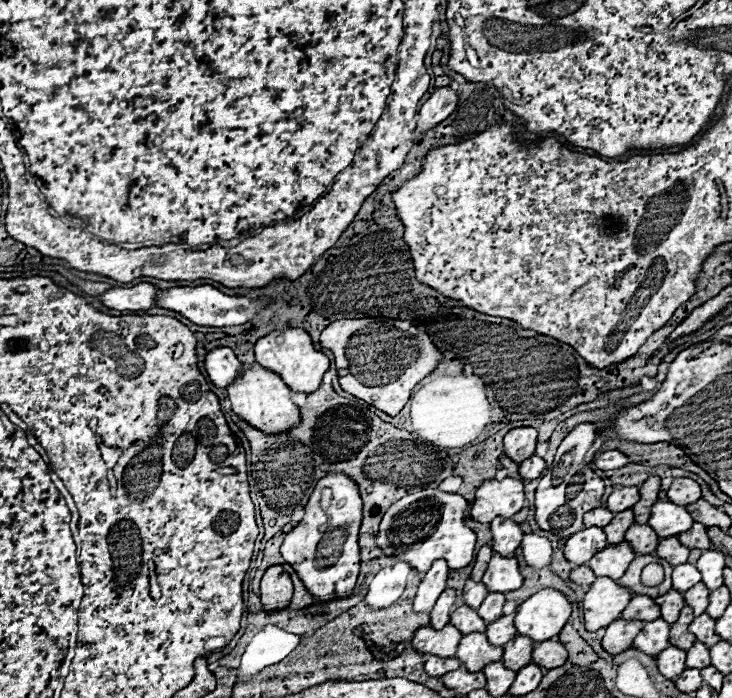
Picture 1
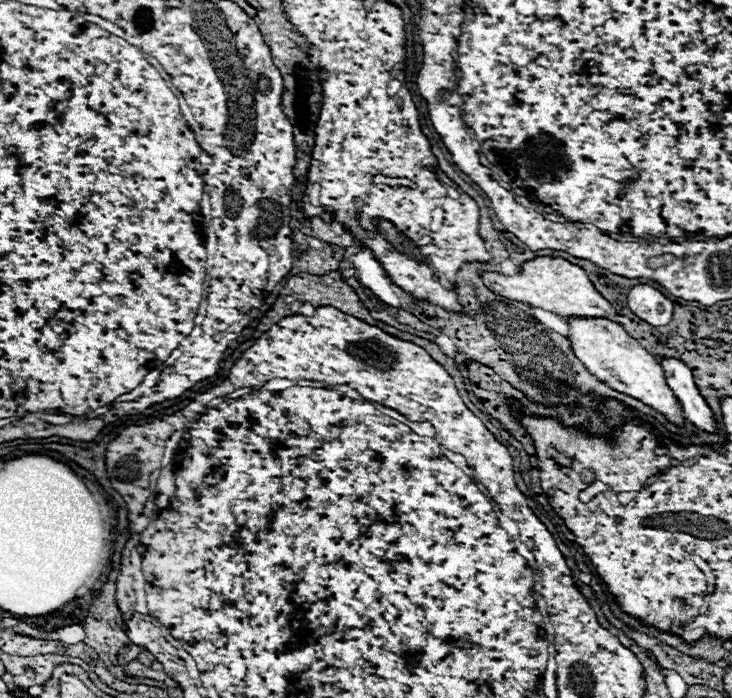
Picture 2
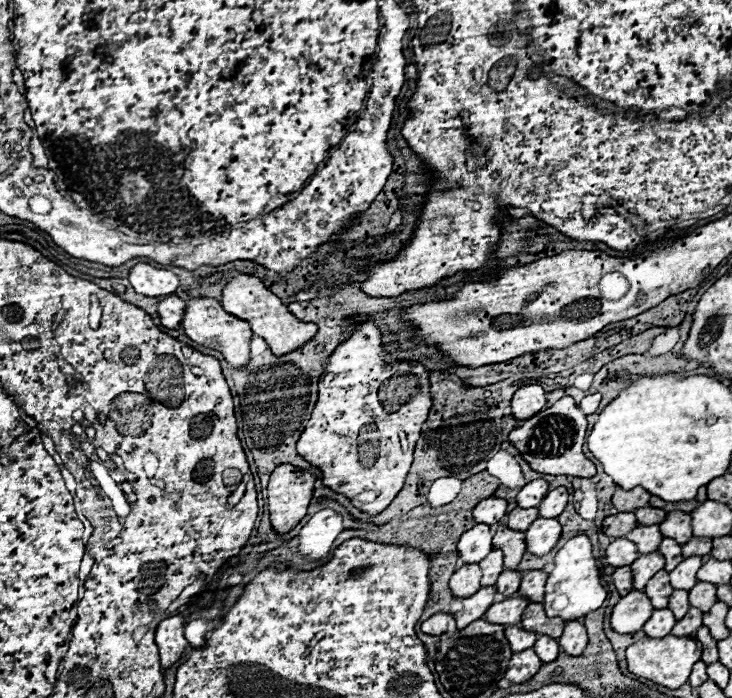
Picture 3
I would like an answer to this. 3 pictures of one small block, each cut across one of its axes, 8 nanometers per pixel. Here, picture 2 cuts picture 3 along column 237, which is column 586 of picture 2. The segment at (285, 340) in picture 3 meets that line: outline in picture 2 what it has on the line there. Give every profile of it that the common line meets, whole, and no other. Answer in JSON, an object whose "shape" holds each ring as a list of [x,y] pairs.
{"shape":[[[538,256],[534,260],[526,260],[520,266],[520,272],[514,276],[506,276],[500,272],[478,272],[482,282],[494,290],[496,294],[510,298],[510,300],[518,300],[518,302],[526,302],[530,306],[540,306],[544,310],[550,310],[558,316],[578,316],[578,318],[612,318],[616,312],[614,308],[608,304],[608,300],[604,300],[598,290],[594,288],[594,284],[588,280],[588,276],[584,274],[582,268],[570,264],[564,258],[554,258],[554,256]]]}

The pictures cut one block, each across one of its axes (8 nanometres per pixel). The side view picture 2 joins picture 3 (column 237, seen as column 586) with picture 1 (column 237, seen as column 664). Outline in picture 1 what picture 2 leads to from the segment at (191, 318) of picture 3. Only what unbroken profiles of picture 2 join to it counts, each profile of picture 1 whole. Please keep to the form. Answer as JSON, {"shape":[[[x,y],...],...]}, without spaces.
{"shape":[[[258,364],[244,366],[242,374],[236,378],[234,384],[226,388],[226,394],[232,402],[232,410],[238,418],[248,422],[250,426],[256,426],[256,430],[262,430],[264,434],[282,434],[300,424],[300,412],[298,406],[290,398],[290,388],[282,382],[282,378]]]}

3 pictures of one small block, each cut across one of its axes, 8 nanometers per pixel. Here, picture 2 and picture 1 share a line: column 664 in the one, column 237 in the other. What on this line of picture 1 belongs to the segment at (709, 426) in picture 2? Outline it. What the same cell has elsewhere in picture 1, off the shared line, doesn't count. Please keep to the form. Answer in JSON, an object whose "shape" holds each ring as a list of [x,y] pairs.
{"shape":[[[216,348],[206,354],[204,368],[208,372],[208,378],[218,388],[226,390],[226,386],[232,384],[234,378],[238,378],[240,370],[244,370],[244,364],[240,364],[240,360],[234,356],[230,348]]]}

